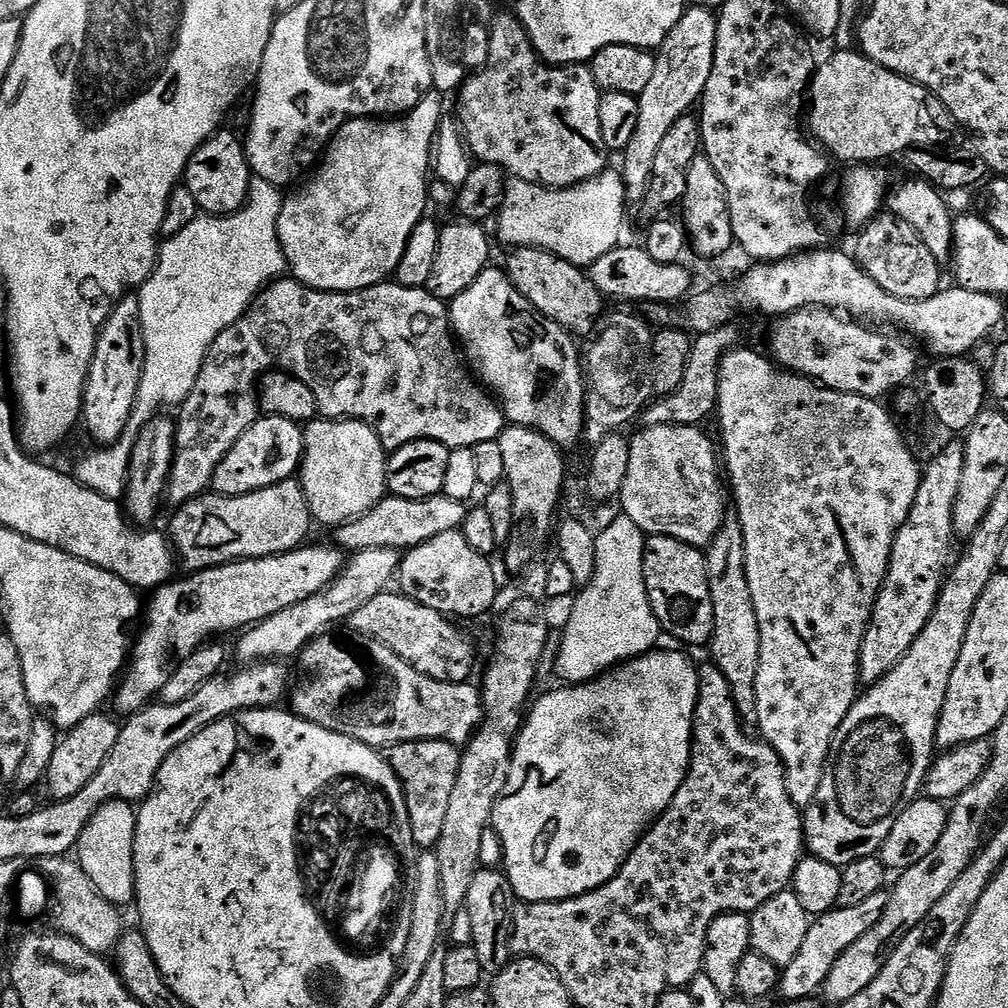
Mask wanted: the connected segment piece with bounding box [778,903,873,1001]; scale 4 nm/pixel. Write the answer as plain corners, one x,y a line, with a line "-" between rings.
871,903
857,908
837,906
825,916
815,917
809,923
806,942
802,942
802,950
798,950
798,958
794,958
794,962
790,962
788,967
783,969
780,977
778,992
779,995
784,995
785,1001
807,1000
815,997
823,989
834,962
838,962
838,958
844,953
846,946
854,946
854,942
858,942
858,938
862,938
862,934
866,934
868,929
866,921
873,915
872,907

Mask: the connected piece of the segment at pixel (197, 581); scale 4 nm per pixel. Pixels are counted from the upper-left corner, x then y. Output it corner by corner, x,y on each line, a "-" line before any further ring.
301,546
293,552
283,552
277,556
267,556
257,560
236,560
232,564
219,564
216,568
196,570
188,574
185,580
176,578
155,589
151,593
152,601
149,604
147,601
146,611
142,616
144,633
137,640
135,637
126,671
114,692
117,710
124,712
123,714
135,714
153,698
159,697
176,665
185,660
191,652
205,647
211,641
208,640
211,636
220,636
223,632
239,633
331,586
346,563
345,553
335,546
308,547

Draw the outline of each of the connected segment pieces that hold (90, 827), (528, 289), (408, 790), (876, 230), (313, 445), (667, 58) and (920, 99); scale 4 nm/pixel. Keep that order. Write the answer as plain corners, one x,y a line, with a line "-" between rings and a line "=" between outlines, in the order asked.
108,800
90,818
75,846
75,859
86,870
86,878
94,882
98,894
117,906
131,905
136,894
134,870
134,838
137,809
126,800
=
512,248
509,253
506,265
508,281
539,312
546,314
546,318
550,318
555,324
561,324
565,332
577,337
587,337
593,331
592,319
606,305
605,297
596,289
587,271
554,254
543,252
540,248
=
411,740
391,745
386,759
388,766
400,780
404,790
404,805
409,812
413,830
413,842
417,849
435,849
438,838
442,838
442,826
446,809
450,806
450,793
454,782
458,782
461,749
445,740
=
880,214
859,229
857,236
860,237
856,240
855,261
866,275
882,286
882,290
886,290
886,294
903,300
925,300
940,292
942,266
934,254
922,246
922,238
914,234
910,222
902,222
902,218
891,214
=
309,420
298,479
317,525
339,526
365,516
386,495
388,462
378,434
361,420
=
695,6
685,7
682,18
678,18
678,22
674,26
674,30
670,30
666,34
666,38
660,41
660,47
655,53
656,61
654,62
654,74
650,77
650,82
646,85
646,90
642,90
642,94
638,97
638,118
634,126
634,134
630,134
630,142
623,150
622,159
624,159
624,168
622,167
622,175
624,178
624,191
629,201
643,201
644,196
648,192
648,183
652,180
652,171
654,170
654,158
658,158
658,146
662,146
662,138
666,138
666,134
670,134
670,130
674,126
674,122
678,118
684,116
689,110
697,107
700,95
706,90
706,81
710,78
710,70
714,66
714,46
716,45
716,17
717,13
710,8
697,8
=
836,51
840,52
812,73
810,111
806,116
807,127
810,132
812,127
816,135
815,143
833,161
845,160
845,165
856,166
899,152
901,155
910,148
945,143
944,136
951,134
954,121
933,92
878,66
878,62
866,59
859,51

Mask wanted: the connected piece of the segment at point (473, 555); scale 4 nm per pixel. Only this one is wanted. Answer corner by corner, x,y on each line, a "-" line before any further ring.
457,530
454,532
447,532
446,534
438,534
438,538
430,538
426,542
422,542
418,546
414,546
413,548
407,549
403,553
402,559
400,561
400,570
398,573
398,584
400,580
400,585
398,585
399,591
410,597
414,602
418,602
422,606
430,606
430,610
438,610
442,615
447,616
449,618
460,618
456,616
484,616
487,617
492,610
492,603
494,602
494,598
496,597
496,593
498,591
498,583
496,584
496,576
492,573
492,568
490,565
489,557
483,556
482,554
478,554
476,550
474,550
474,546
470,546
470,542
466,542
466,538
464,537
463,531

